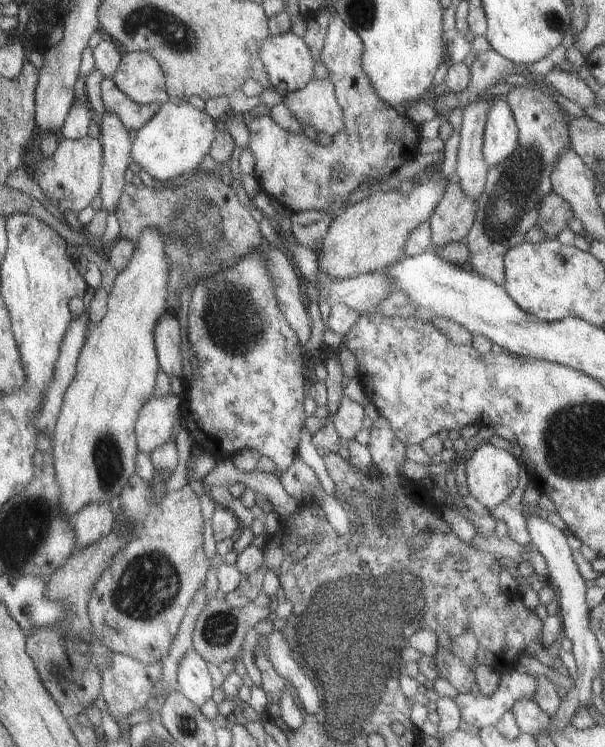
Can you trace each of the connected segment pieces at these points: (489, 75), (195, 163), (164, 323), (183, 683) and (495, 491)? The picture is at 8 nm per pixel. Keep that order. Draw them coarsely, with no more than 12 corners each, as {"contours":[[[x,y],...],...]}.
{"contours":[[[492,49],[477,53],[461,92],[432,97],[435,115],[464,109],[489,86],[525,66]],[[187,100],[136,132],[132,160],[161,182],[198,169],[217,121]],[[177,315],[161,316],[155,342],[162,370],[183,382]],[[195,650],[179,664],[178,690],[195,704],[213,696],[206,660]],[[476,445],[462,459],[468,494],[491,509],[518,484],[517,453]]]}

